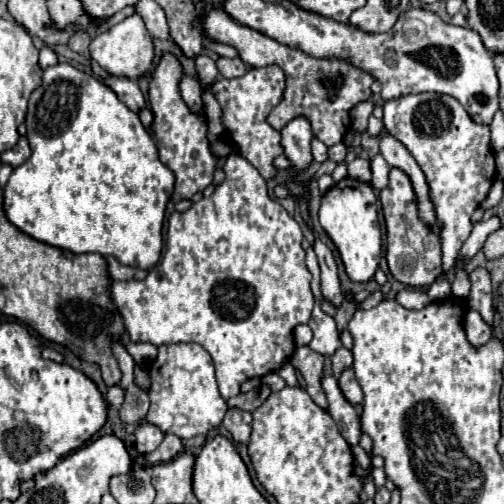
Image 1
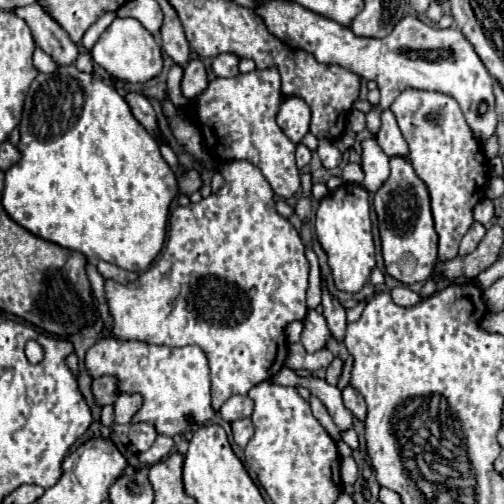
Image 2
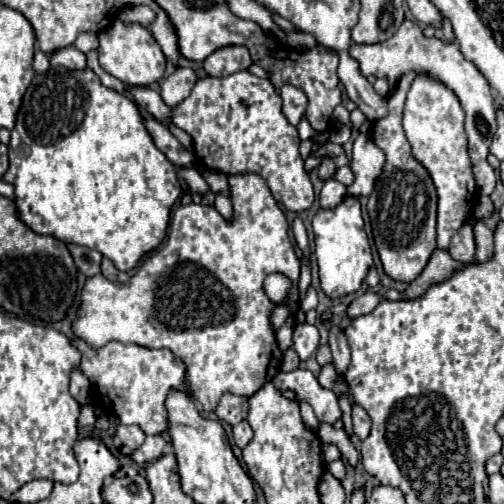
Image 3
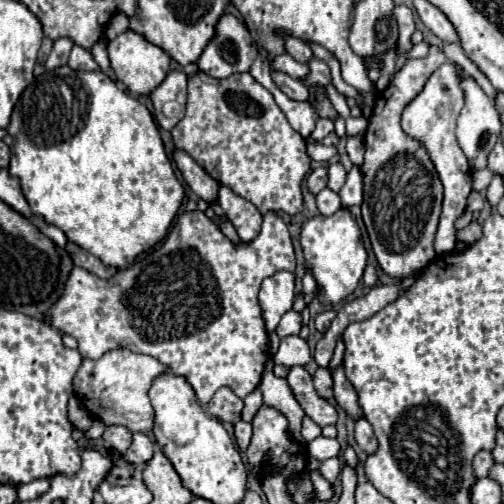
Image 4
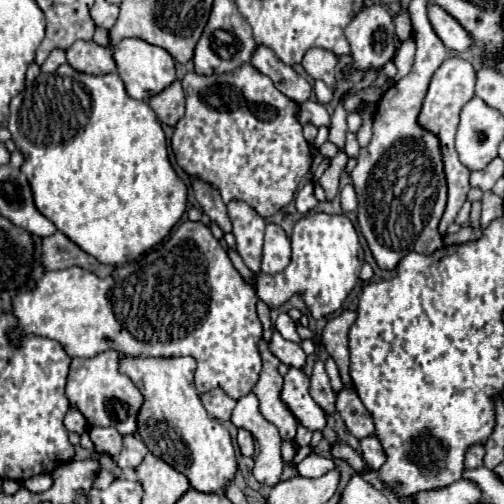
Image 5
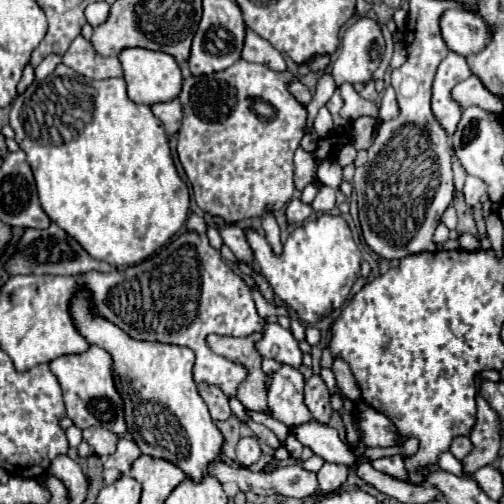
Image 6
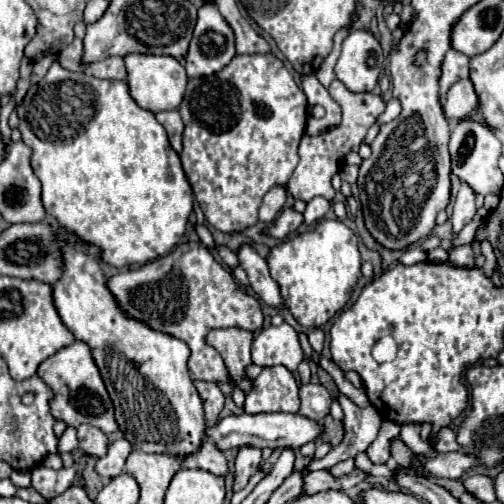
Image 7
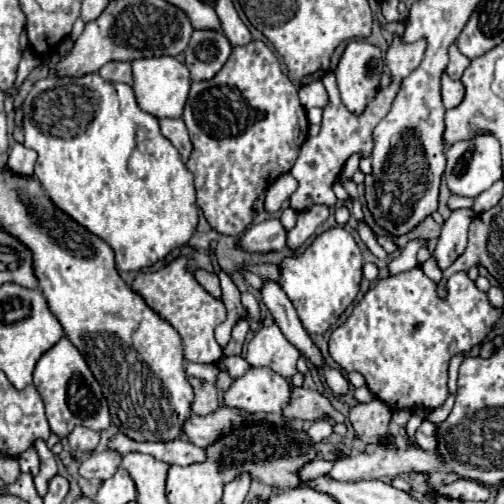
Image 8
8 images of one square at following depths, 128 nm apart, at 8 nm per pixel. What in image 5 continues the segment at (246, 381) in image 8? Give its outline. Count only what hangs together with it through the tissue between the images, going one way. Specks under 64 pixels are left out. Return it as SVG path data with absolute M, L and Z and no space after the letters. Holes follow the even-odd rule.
M290 368L288 374L284 376L280 400L288 404L288 410L292 412L292 416L296 416L296 420L300 420L300 426L314 432L326 426L326 414L310 398L308 386L310 386L308 376L298 368Z

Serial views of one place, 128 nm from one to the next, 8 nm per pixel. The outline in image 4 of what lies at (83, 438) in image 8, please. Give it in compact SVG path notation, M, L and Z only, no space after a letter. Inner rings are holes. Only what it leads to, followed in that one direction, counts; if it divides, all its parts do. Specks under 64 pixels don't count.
M108 426L102 434L102 440L106 446L110 446L112 450L116 450L118 454L124 454L132 442L132 432L124 426Z

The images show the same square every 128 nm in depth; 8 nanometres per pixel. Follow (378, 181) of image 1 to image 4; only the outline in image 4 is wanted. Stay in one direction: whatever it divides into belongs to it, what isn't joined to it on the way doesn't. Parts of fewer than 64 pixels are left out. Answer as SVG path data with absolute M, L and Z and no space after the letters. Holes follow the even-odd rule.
M354 166L348 176L346 176L346 184L342 186L342 190L338 192L340 200L342 200L342 208L350 208L350 206L360 206L362 204L362 172L358 166Z

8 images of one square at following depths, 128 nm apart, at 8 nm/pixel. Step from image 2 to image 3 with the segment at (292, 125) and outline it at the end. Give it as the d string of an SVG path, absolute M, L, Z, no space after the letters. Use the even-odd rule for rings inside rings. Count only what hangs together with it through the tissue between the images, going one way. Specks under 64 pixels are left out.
M284 84L280 88L280 96L282 96L282 102L284 102L284 106L282 106L284 116L288 118L290 124L296 126L300 122L300 118L304 116L304 112L306 112L306 104L308 104L306 94L300 88L292 86L292 84Z

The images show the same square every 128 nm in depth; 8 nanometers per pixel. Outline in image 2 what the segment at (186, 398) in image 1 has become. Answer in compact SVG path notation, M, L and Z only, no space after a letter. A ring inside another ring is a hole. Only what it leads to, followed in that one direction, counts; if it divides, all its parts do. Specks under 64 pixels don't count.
M104 338L96 342L92 348L86 350L84 356L86 370L92 378L100 376L114 376L118 382L118 390L124 394L140 394L142 396L142 406L140 410L132 416L132 422L146 422L152 424L158 434L164 436L176 436L182 434L190 428L192 422L196 424L206 424L208 420L214 418L214 410L210 406L210 368L204 352L198 346L184 346L184 348L170 348L170 346L154 346L154 344L144 344L138 340L116 340L116 338Z

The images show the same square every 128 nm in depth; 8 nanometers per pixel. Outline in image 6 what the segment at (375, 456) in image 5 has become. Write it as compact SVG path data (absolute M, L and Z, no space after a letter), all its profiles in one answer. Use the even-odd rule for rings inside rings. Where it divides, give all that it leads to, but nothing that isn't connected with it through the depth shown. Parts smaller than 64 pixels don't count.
M394 456L394 458L380 458L380 460L372 460L372 466L396 480L408 482L408 470L404 468L404 458L402 456Z

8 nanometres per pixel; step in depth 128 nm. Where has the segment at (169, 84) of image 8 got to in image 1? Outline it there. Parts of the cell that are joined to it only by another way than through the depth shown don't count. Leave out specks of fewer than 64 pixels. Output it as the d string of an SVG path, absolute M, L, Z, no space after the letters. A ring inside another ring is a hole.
M132 14L132 16L124 18L124 22L110 28L108 32L96 36L90 44L90 56L112 76L138 80L142 74L146 74L152 68L152 62L154 62L152 36L148 34L144 20L138 14Z

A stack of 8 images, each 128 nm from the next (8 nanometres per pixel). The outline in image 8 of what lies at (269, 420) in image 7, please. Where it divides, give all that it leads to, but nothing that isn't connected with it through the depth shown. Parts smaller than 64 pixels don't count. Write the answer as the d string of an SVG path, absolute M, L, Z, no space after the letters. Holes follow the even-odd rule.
M222 406L222 408L218 408L216 412L208 414L208 416L190 414L188 420L184 422L182 438L196 444L196 446L200 446L200 448L206 448L222 432L228 432L228 430L236 428L238 424L252 422L252 420L254 420L252 414L246 414L242 410L236 410L236 408L228 408L228 406Z

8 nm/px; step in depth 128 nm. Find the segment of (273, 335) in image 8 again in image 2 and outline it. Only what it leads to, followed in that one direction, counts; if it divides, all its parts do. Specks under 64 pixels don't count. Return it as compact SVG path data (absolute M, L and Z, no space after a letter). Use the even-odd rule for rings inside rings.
M308 310L302 324L304 324L304 330L302 330L302 336L300 336L300 344L304 346L304 350L316 352L316 350L326 348L326 342L330 338L330 330L328 330L324 316L318 314L316 310Z

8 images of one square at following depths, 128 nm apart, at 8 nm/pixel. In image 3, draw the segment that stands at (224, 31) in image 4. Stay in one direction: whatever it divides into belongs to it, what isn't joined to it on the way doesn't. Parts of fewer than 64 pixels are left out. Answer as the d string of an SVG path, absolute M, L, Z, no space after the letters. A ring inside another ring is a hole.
M224 46L218 48L216 52L212 52L206 60L204 60L204 70L208 76L216 76L216 78L224 78L230 76L234 72L240 70L248 70L252 64L250 52L244 46Z

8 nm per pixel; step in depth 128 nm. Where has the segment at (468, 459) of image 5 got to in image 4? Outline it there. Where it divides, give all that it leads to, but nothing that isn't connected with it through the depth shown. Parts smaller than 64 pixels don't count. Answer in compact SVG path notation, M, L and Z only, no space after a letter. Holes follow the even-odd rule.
M480 450L476 456L474 456L474 460L472 460L472 468L474 468L474 476L486 476L488 474L488 470L492 468L492 464L494 464L494 460L492 460L492 454L488 452L488 450Z

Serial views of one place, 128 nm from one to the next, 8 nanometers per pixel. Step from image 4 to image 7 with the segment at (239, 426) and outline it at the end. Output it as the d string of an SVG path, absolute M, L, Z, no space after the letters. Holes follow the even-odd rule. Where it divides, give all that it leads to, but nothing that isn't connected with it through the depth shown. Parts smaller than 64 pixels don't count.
M244 446L238 450L234 464L234 486L232 486L234 492L242 490L248 484L248 480L254 476L254 472L260 468L260 456L262 452L258 448Z

